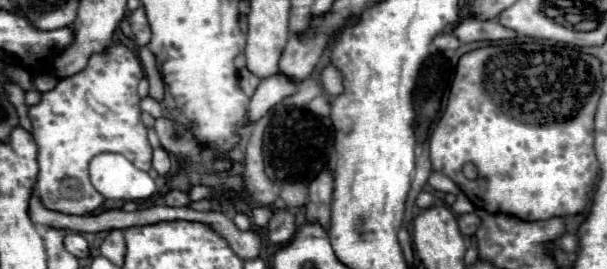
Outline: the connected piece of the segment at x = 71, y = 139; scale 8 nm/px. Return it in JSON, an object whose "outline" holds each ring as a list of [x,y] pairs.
{"outline":[[[116,44],[108,48],[108,52],[92,56],[88,68],[70,78],[62,78],[54,90],[42,94],[40,104],[28,108],[32,120],[32,136],[38,144],[38,164],[40,164],[36,194],[40,196],[42,204],[48,210],[72,216],[86,216],[102,208],[106,198],[100,192],[96,192],[96,188],[88,180],[88,162],[96,154],[102,154],[106,150],[118,150],[122,156],[130,158],[130,162],[136,168],[140,170],[152,168],[152,146],[148,142],[148,130],[140,120],[140,106],[138,106],[140,96],[136,92],[142,76],[144,76],[142,66],[136,60],[136,56],[124,44]]]}

